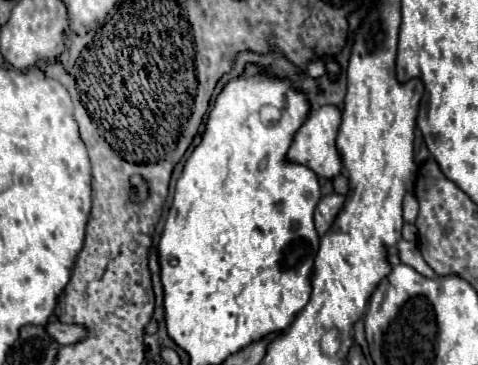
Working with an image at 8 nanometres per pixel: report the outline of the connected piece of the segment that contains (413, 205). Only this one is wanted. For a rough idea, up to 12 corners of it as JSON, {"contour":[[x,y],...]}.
{"contour":[[409,192],[403,198],[405,222],[417,218],[417,198]]}

